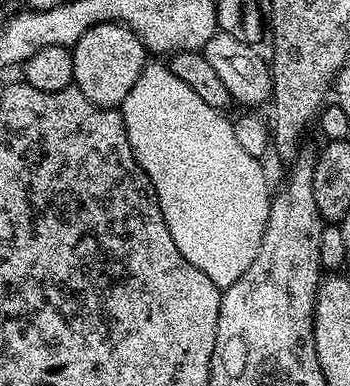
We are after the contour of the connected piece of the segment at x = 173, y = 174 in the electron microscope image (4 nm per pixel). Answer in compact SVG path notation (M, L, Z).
M164 63L145 64L142 75L138 75L138 83L134 83L130 95L126 95L122 112L130 151L134 151L134 159L138 159L154 187L174 247L178 247L186 260L194 263L194 267L198 267L198 271L207 275L210 283L220 290L238 283L238 279L246 275L250 263L254 263L254 255L258 255L272 202L268 177L260 166L261 158L248 154L238 144L234 124L224 118L227 116L221 110L202 103L202 99L198 99L198 95L190 91L190 87L186 87L186 83L182 83L182 79L178 79L178 75L174 75Z

